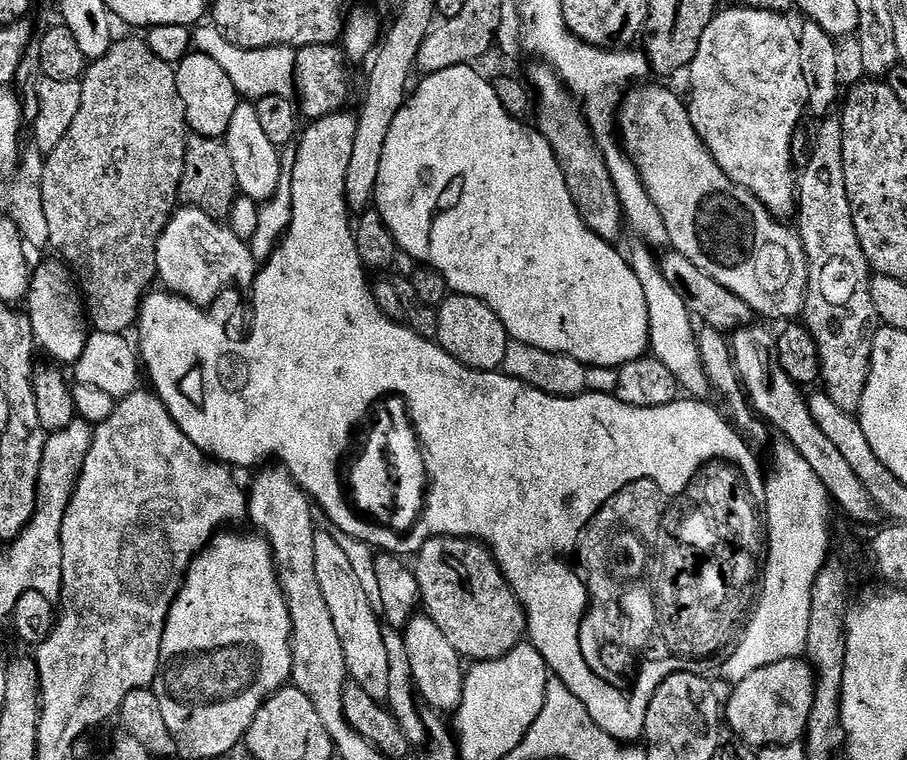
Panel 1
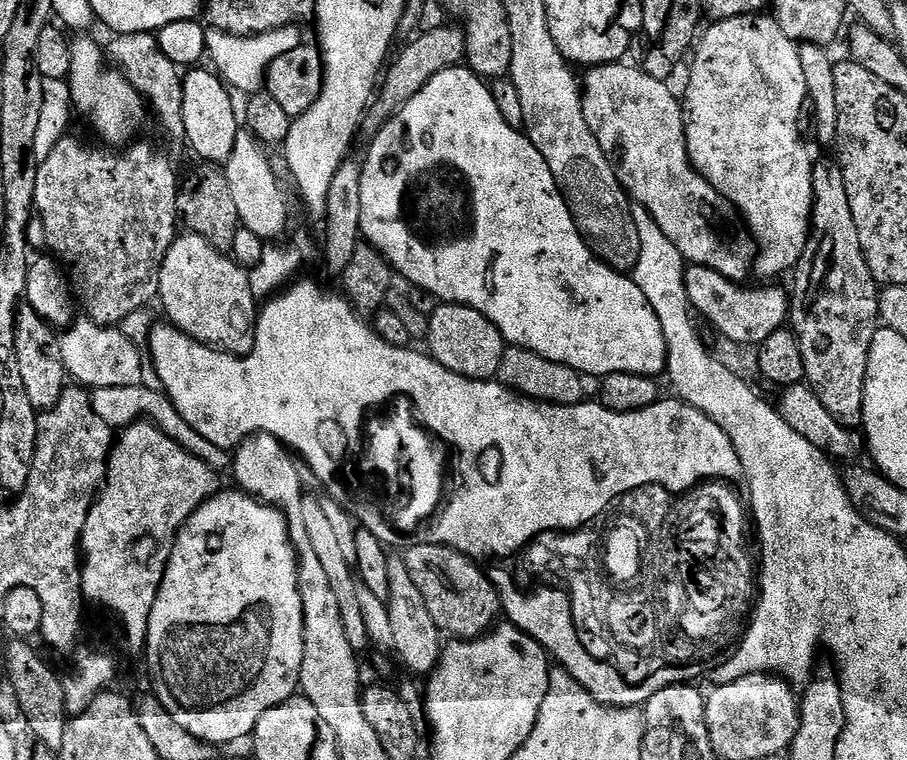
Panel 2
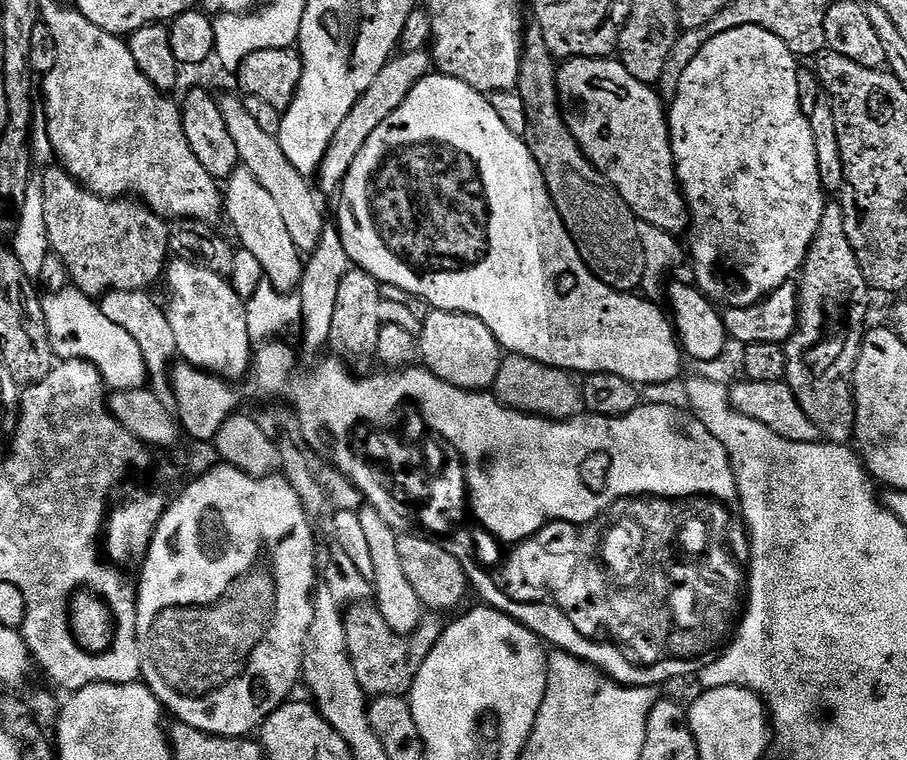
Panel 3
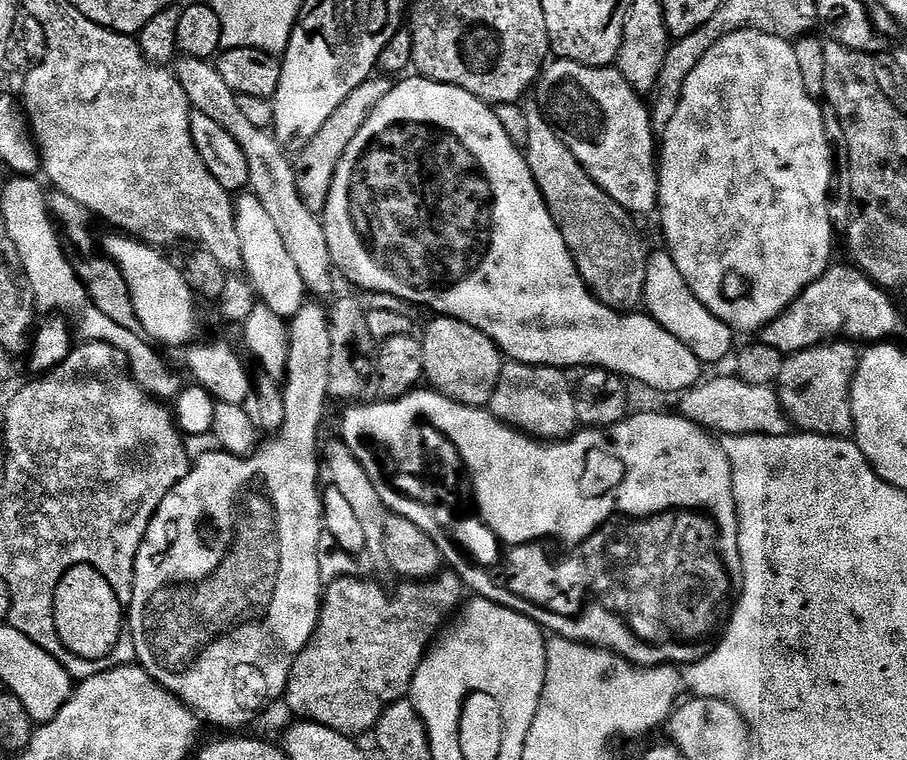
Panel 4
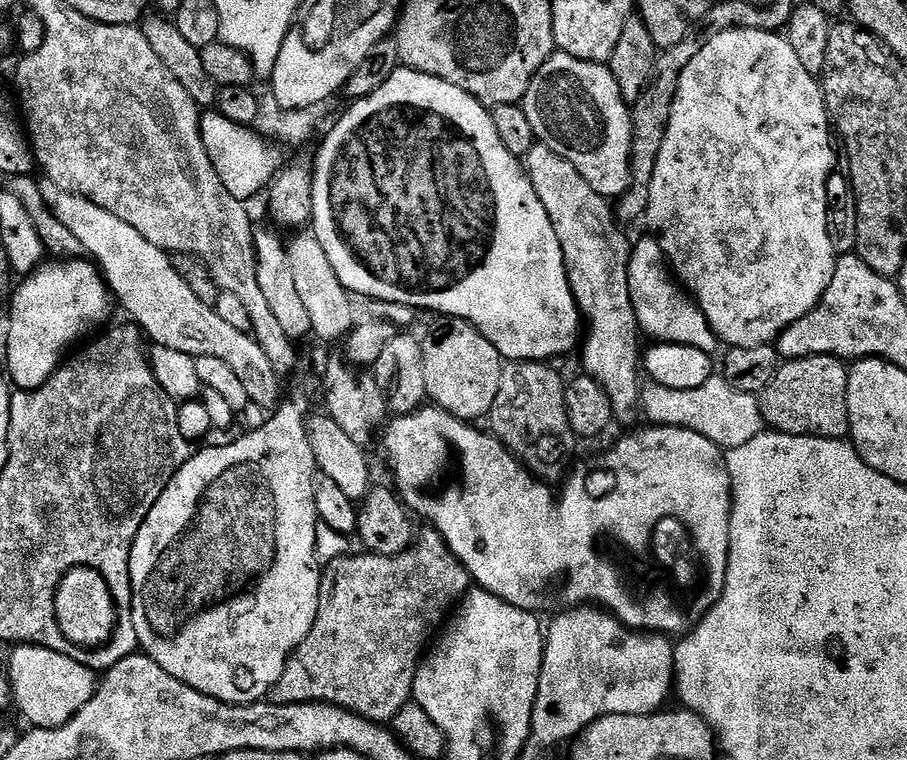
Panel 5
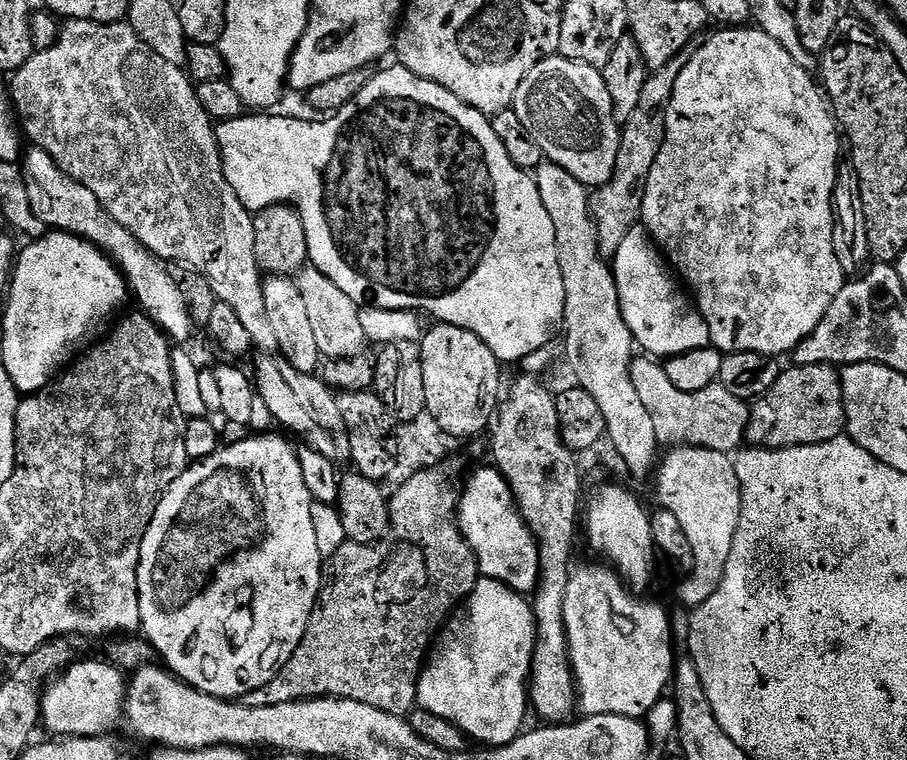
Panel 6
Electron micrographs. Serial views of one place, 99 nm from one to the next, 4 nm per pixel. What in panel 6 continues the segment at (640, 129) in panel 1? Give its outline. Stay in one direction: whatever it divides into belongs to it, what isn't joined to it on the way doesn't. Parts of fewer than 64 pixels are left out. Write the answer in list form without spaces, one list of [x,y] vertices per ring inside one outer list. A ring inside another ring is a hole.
[[[559,54],[549,56],[522,82],[518,88],[516,99],[512,101],[511,111],[518,114],[522,126],[529,138],[538,146],[541,157],[547,163],[559,164],[566,174],[578,178],[584,187],[595,190],[612,180],[612,168],[618,162],[618,150],[622,128],[619,123],[612,122],[608,128],[608,148],[604,145],[604,136],[600,133],[600,111],[611,105],[612,99],[608,93],[608,87],[604,81],[601,69],[568,60]]]

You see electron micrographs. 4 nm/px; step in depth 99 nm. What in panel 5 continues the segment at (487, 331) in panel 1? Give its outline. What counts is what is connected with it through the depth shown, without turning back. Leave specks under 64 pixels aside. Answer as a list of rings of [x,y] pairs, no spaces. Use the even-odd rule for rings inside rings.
[[[445,319],[428,337],[423,337],[424,353],[422,362],[426,362],[426,390],[428,400],[442,412],[465,422],[480,422],[489,415],[494,406],[494,398],[498,398],[498,382],[502,382],[502,370],[505,361],[500,352],[491,344],[476,327],[465,320]]]

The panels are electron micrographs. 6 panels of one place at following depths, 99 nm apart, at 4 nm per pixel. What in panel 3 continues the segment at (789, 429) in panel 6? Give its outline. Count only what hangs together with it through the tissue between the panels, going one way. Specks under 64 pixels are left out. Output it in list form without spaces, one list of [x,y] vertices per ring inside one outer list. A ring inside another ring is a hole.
[[[829,203],[822,214],[820,232],[798,276],[800,315],[796,332],[784,345],[784,353],[788,363],[786,383],[794,390],[798,404],[818,426],[821,435],[837,444],[848,444],[856,434],[856,393],[852,391],[852,379],[869,323],[868,292],[869,282],[858,266],[850,238],[846,238],[844,209],[839,203]]]

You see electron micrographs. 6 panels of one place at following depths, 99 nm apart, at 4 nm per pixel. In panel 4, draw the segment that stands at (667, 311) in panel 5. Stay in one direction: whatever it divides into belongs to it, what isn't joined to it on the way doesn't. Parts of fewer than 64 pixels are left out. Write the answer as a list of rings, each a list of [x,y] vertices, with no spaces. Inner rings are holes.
[[[667,250],[653,251],[648,257],[642,304],[647,315],[652,316],[654,322],[662,326],[662,330],[674,334],[678,342],[686,345],[700,359],[701,365],[716,364],[719,360],[726,359],[728,355],[728,359],[733,355],[732,327],[719,320],[714,314],[710,314],[710,310],[706,310],[706,306],[702,306],[698,298],[694,298],[694,290],[686,286],[686,278],[678,274],[678,266],[674,266],[674,258],[670,258]]]

